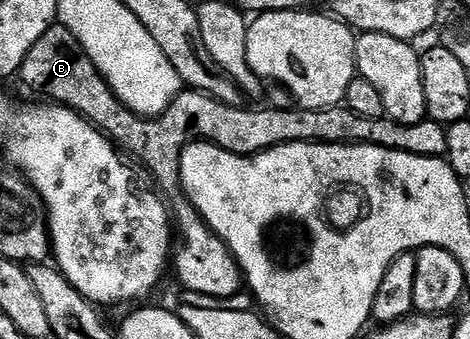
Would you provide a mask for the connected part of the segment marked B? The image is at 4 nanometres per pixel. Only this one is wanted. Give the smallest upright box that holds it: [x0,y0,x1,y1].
[22,23,447,297]

